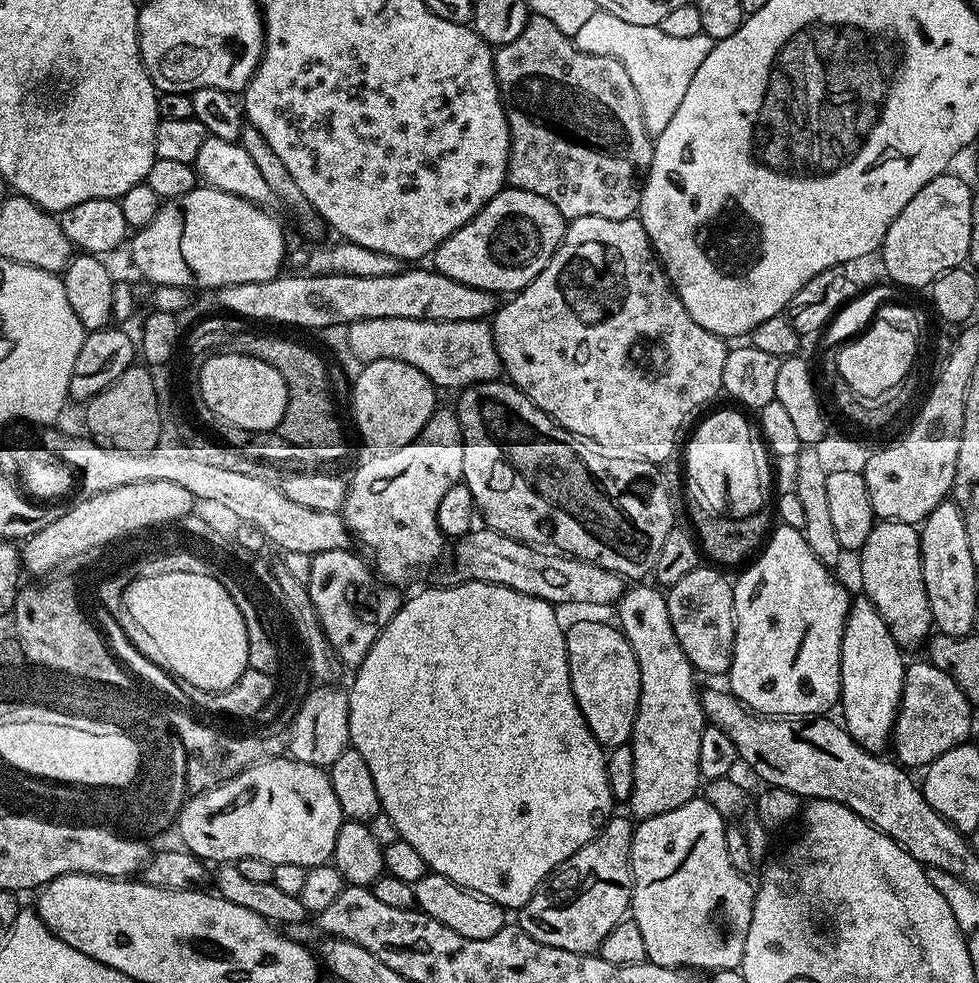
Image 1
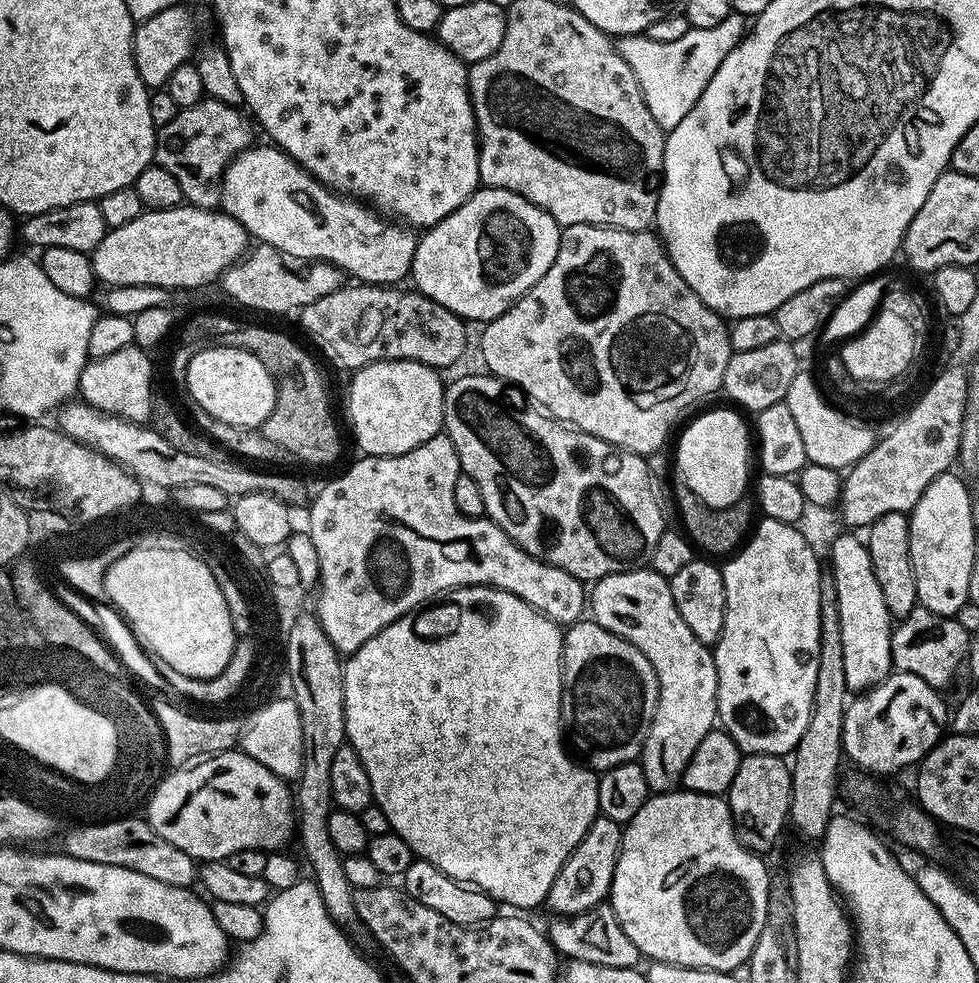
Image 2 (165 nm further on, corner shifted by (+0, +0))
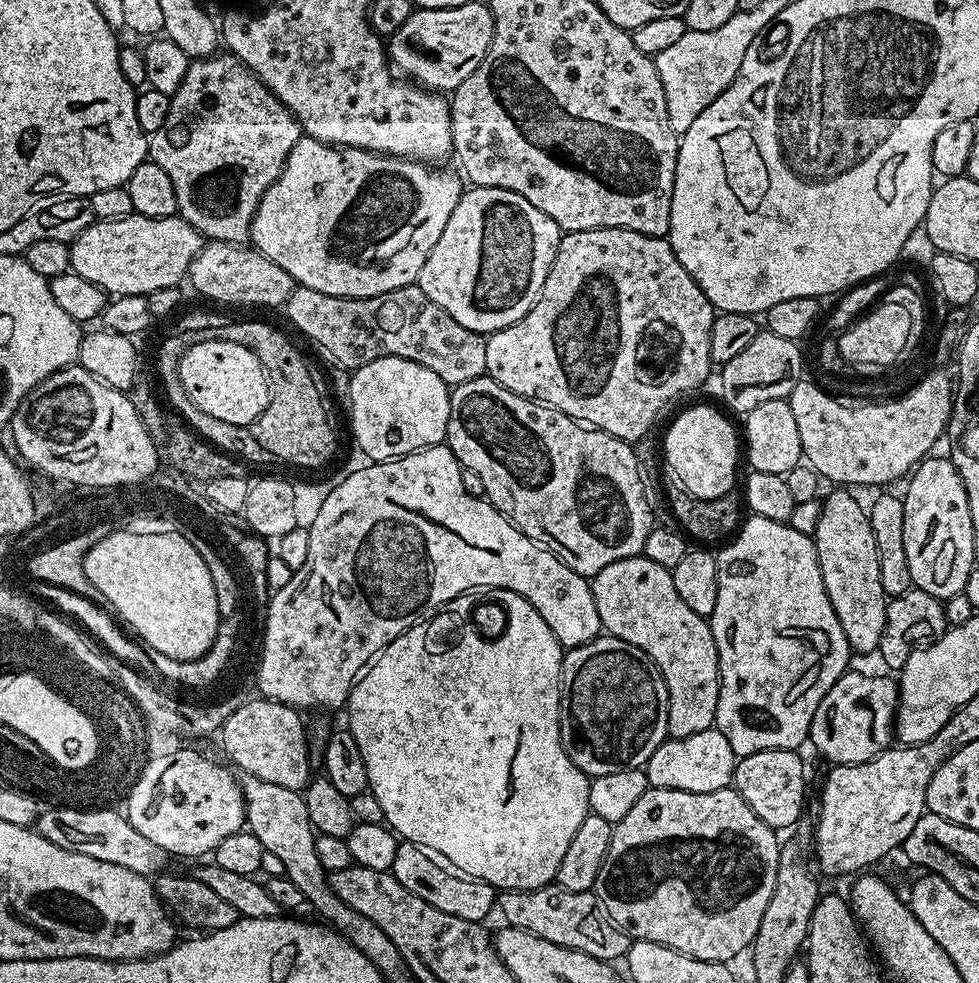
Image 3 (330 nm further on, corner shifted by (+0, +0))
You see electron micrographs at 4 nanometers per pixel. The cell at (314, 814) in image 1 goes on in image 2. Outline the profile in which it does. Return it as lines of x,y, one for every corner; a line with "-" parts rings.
242,750
233,751
229,754
227,751
219,752
216,755
210,755
201,759
199,762
193,762
187,767
177,768
169,771
167,775
161,779
160,783
152,789
152,795
146,801
146,819
148,825
157,832
162,838
166,838
166,842
174,842
174,846
178,846
178,850
186,850
186,854
190,854
192,859
197,862
205,860
222,860
227,861
230,854
238,854
238,850
254,850
262,848
265,850
280,850
285,847
284,844
288,839
294,836
294,796
290,791
289,785
281,780
270,770
266,770
266,766
262,766
262,762
254,762
254,758
250,758

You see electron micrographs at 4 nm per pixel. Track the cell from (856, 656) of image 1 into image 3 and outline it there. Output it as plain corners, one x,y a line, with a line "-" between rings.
832,491
836,492
823,497
814,533
822,582
826,586
830,606
834,606
834,614
838,614
838,622
842,622
842,630
846,630
853,653
875,653
886,626
889,597
884,595
882,574
878,574
878,546
874,542
874,530
868,521
865,505
860,505
848,493
851,491

